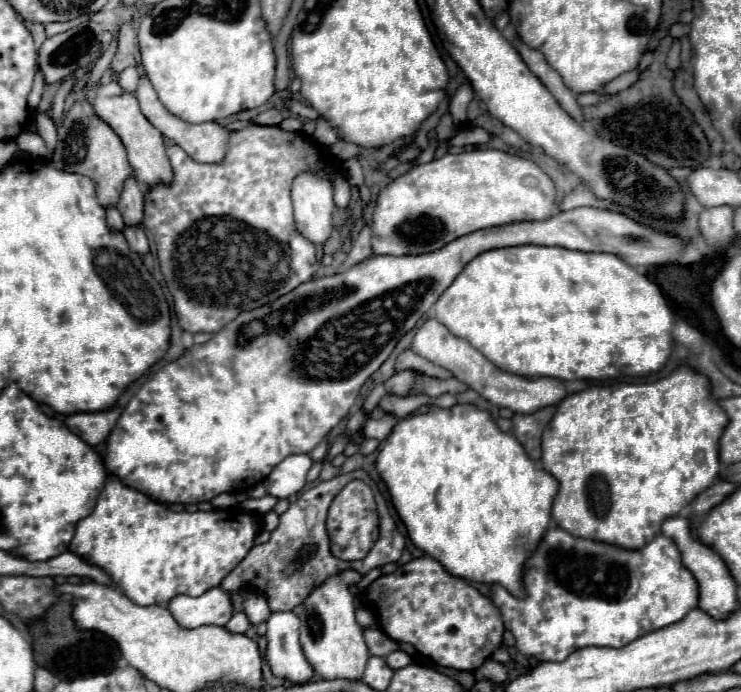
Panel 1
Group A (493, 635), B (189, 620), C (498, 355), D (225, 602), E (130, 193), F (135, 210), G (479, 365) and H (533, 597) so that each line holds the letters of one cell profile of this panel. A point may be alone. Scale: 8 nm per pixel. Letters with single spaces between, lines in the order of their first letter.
A
B D
C
E F
G
H

